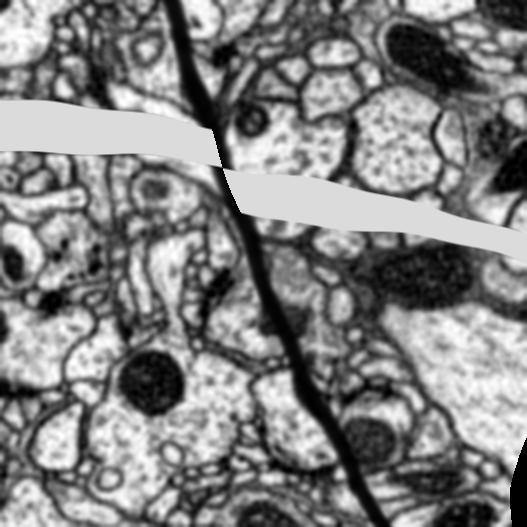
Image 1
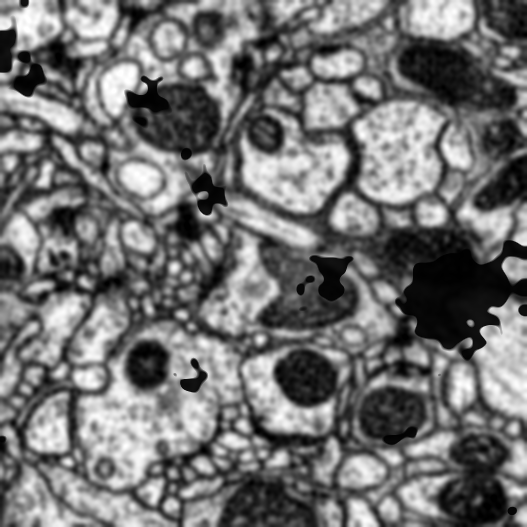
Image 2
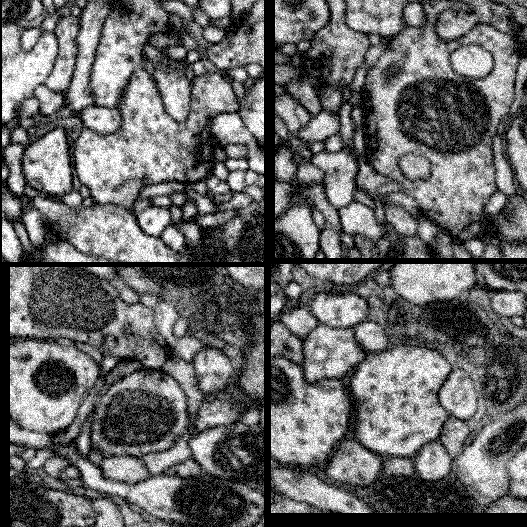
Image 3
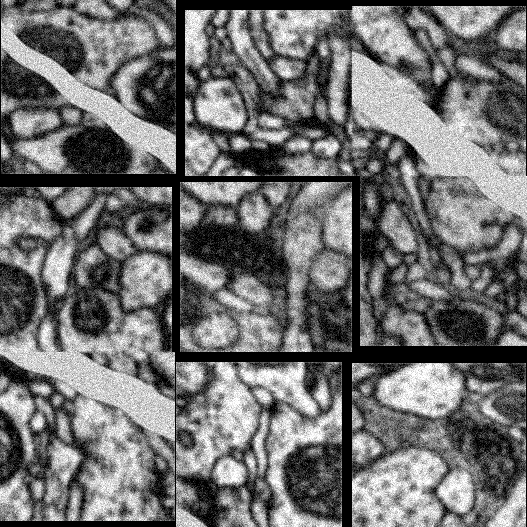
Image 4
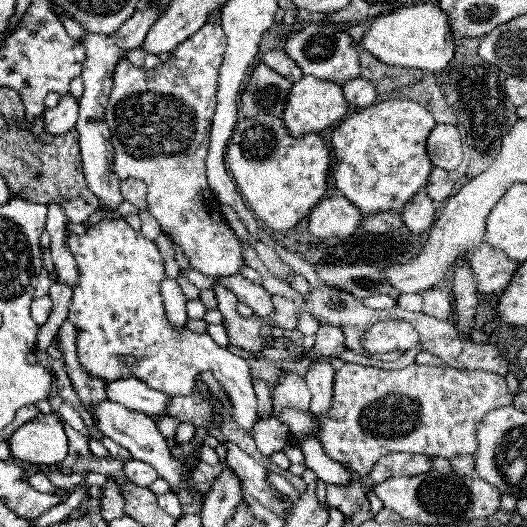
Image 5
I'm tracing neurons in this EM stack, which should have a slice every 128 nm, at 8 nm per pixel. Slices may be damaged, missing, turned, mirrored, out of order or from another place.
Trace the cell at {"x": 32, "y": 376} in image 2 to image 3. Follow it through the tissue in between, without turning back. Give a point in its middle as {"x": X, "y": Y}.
{"x": 49, "y": 102}

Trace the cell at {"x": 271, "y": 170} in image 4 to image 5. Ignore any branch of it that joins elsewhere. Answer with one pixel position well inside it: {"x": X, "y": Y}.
{"x": 142, "y": 504}

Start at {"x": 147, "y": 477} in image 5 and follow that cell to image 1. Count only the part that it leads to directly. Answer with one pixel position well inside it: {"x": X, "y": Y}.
{"x": 168, "y": 501}

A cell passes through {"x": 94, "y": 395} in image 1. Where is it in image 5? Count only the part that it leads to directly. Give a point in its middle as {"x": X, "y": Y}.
{"x": 136, "y": 396}

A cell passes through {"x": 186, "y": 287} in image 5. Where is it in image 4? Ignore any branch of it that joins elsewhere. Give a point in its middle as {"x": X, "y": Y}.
{"x": 162, "y": 448}

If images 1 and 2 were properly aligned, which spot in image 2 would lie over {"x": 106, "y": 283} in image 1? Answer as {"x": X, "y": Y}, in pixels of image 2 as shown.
{"x": 98, "y": 267}

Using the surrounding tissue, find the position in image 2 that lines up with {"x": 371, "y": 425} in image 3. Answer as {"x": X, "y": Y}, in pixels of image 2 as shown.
{"x": 364, "y": 176}

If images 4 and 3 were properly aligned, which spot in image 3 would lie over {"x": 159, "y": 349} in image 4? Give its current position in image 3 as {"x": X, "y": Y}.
{"x": 339, "y": 422}

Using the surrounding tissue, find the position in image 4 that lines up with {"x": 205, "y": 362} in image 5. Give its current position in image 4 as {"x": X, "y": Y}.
{"x": 383, "y": 189}

